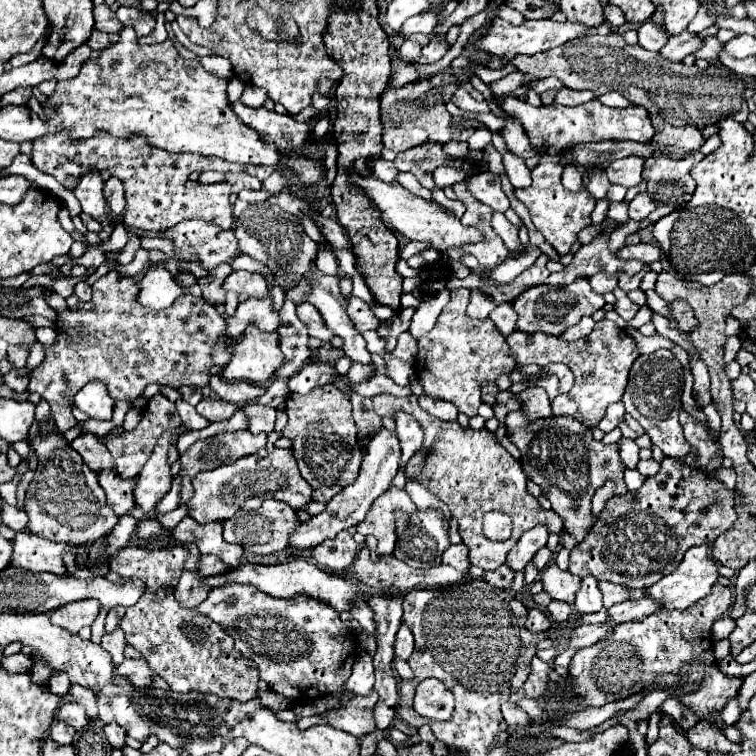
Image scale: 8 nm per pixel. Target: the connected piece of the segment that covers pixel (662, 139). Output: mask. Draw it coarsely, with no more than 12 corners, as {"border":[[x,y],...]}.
{"border":[[651,115],[653,141],[697,151],[705,143],[693,125],[673,127]]}

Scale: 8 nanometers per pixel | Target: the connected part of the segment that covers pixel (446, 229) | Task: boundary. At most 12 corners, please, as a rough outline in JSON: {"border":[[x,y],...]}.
{"border":[[359,173],[361,187],[385,225],[441,253],[481,241],[447,209],[399,183]]}

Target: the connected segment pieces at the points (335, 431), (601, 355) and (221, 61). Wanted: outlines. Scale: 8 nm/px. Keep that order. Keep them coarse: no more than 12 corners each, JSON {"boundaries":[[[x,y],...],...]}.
{"boundaries":[[[335,385],[285,401],[313,501],[359,475],[363,449],[349,395]],[[609,319],[577,343],[515,331],[519,365],[563,363],[574,386],[555,417],[591,429],[621,401],[640,355]],[[203,57],[201,65],[211,75],[231,81],[235,77],[225,57]]]}

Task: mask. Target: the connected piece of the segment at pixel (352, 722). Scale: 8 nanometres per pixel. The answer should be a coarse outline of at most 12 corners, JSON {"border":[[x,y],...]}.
{"border":[[377,693],[351,695],[355,709],[329,709],[327,725],[355,737],[375,729]]}

